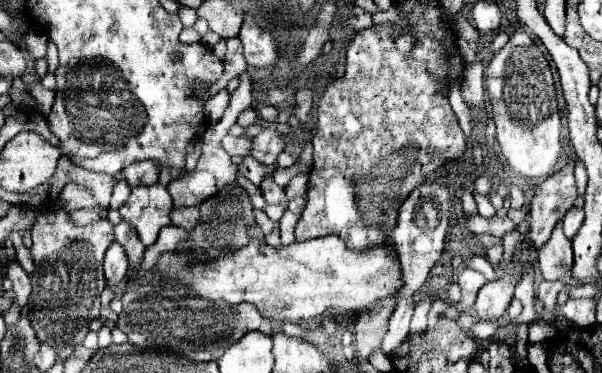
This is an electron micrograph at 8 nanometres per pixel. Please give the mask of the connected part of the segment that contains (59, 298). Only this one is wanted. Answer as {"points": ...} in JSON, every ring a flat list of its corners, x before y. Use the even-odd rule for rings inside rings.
{"points":[[57,209,51,213,41,213,41,217,33,223,33,245,31,255,35,263,35,271,31,273,31,297,29,297,29,321,37,333,39,341,47,341,49,345,55,345,57,349,63,347,75,347,85,335,89,323,99,315,101,309,101,291,105,289,105,275,103,275,103,253,107,251,107,245,113,241,113,223,109,219,99,219,89,225,75,225,71,215]]}

